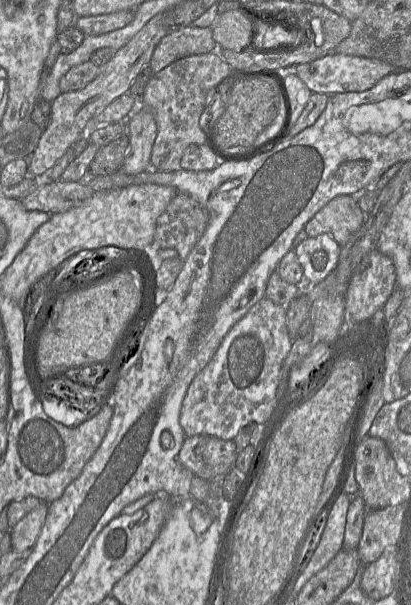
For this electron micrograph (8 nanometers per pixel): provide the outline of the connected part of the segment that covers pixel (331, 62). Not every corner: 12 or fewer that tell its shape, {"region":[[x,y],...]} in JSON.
{"region":[[327,54],[295,74],[312,93],[366,91],[393,71],[381,60]]}

